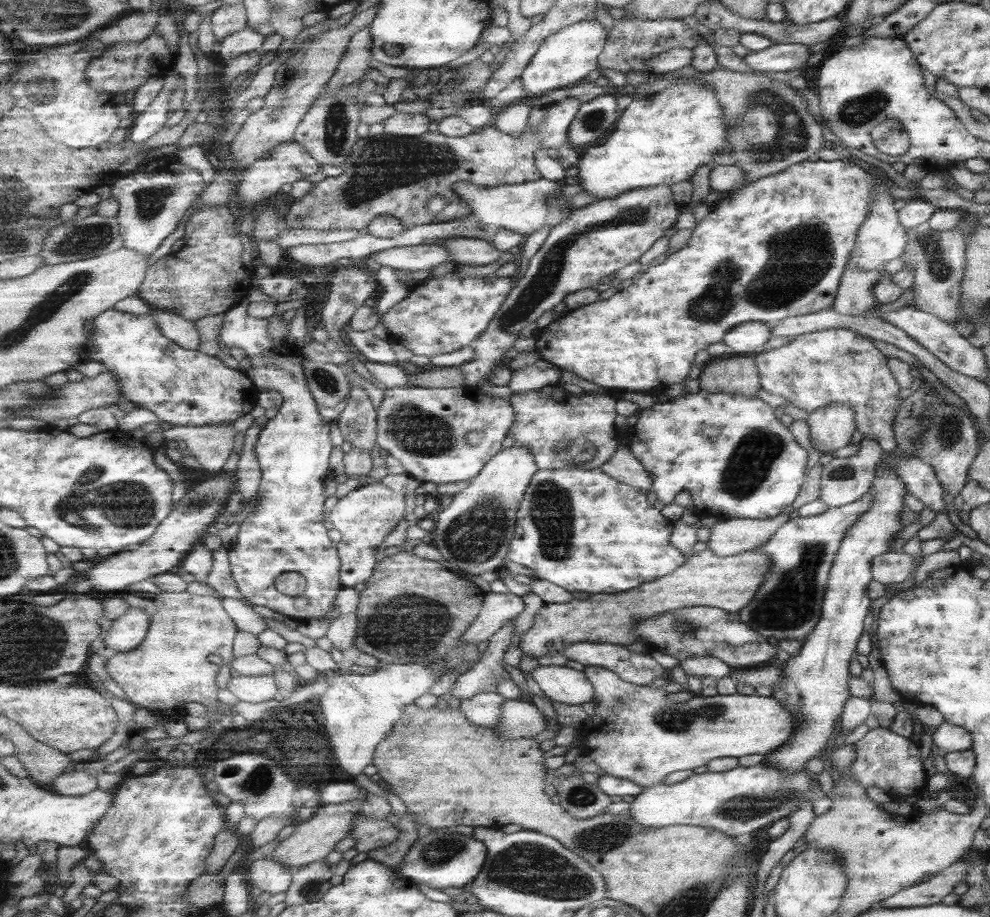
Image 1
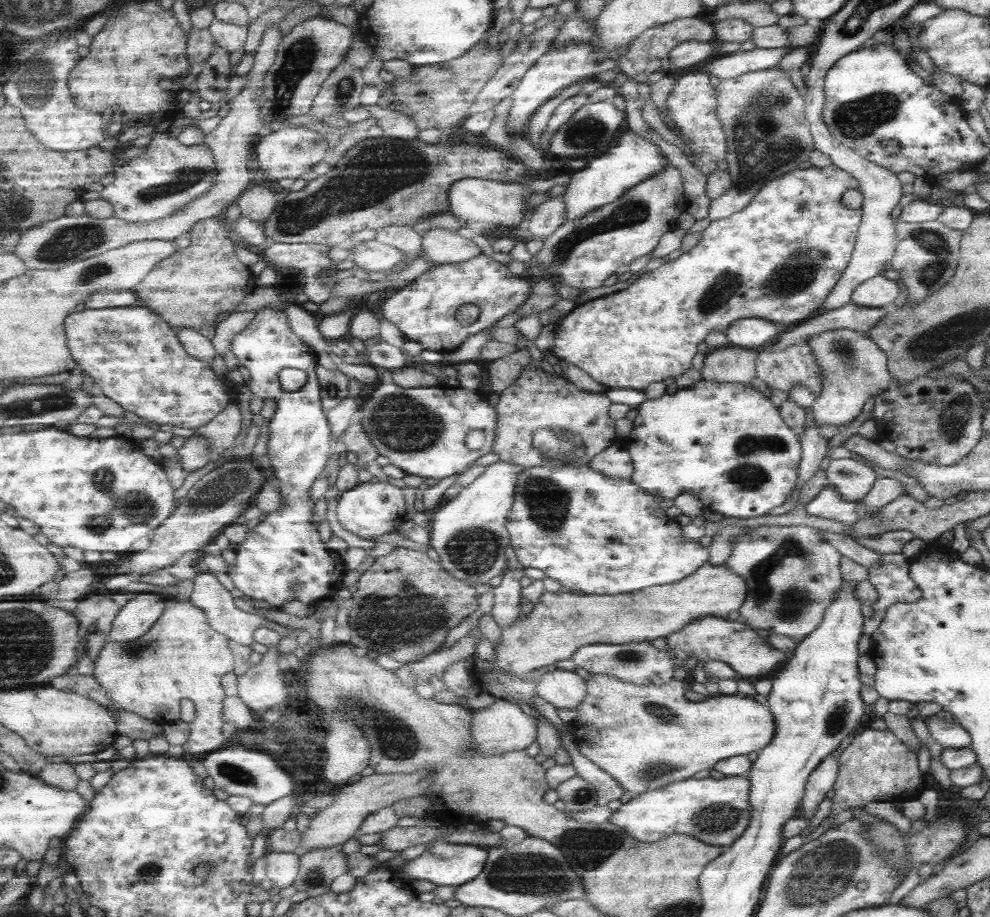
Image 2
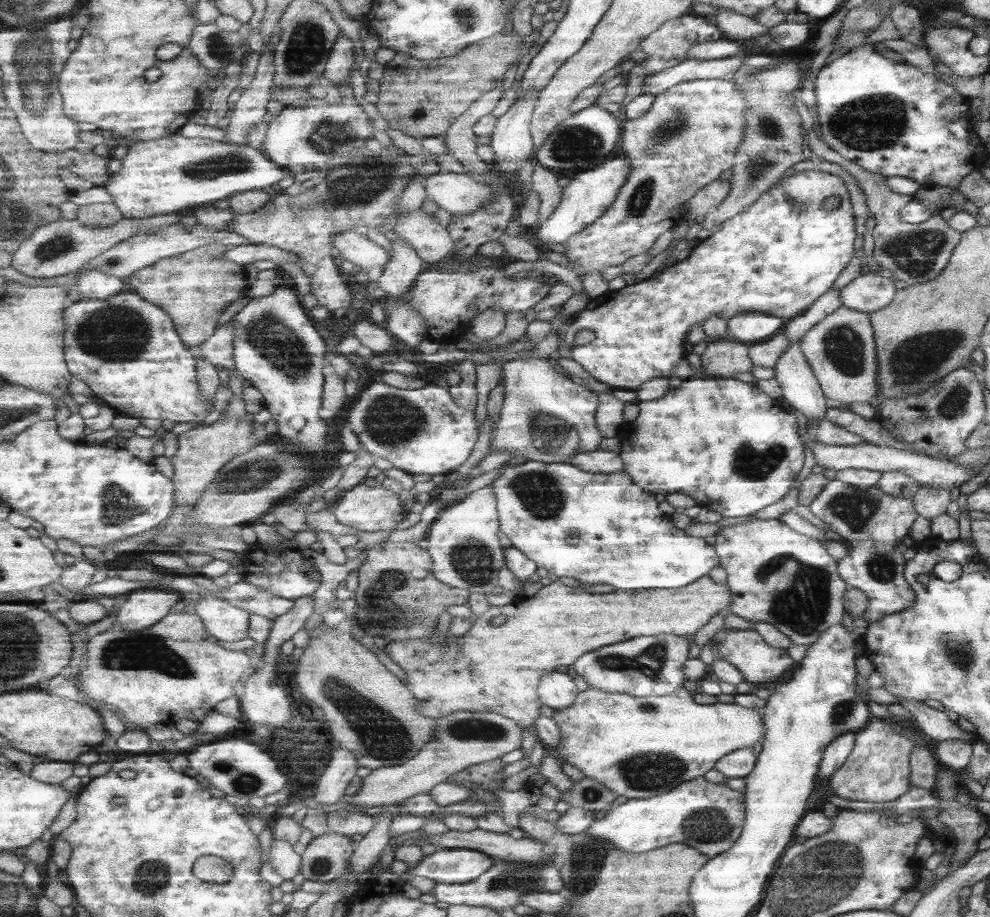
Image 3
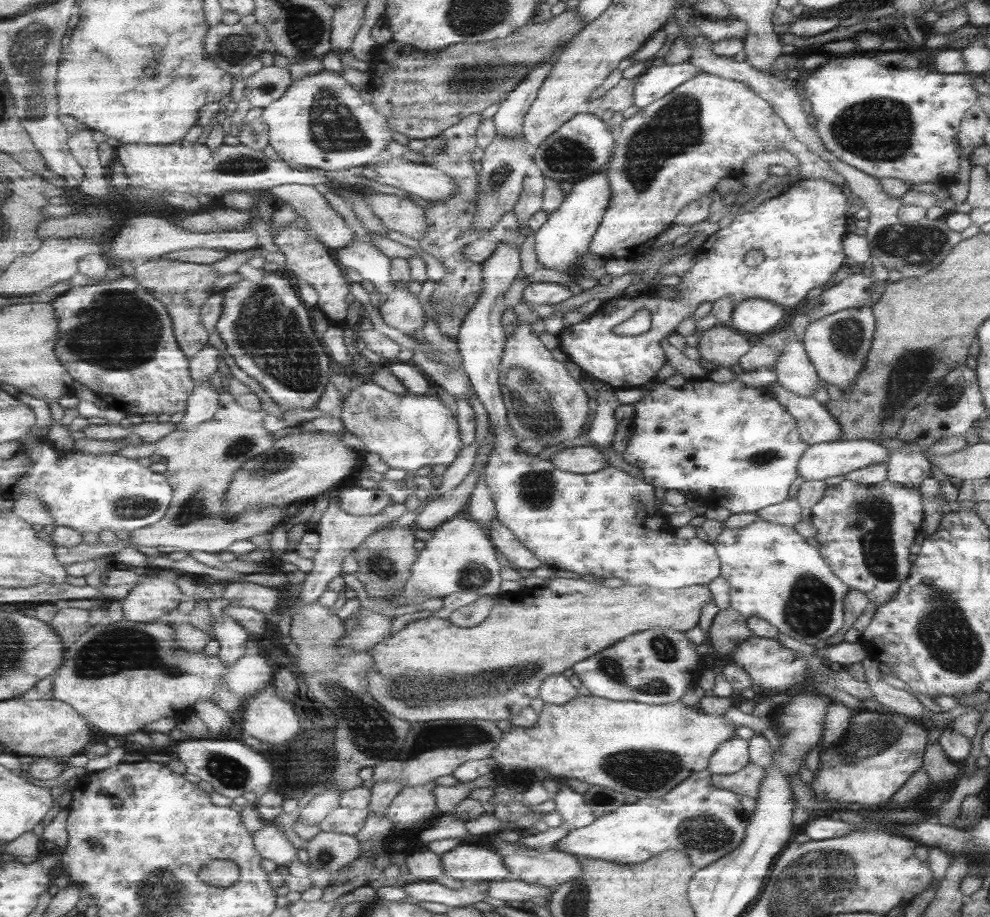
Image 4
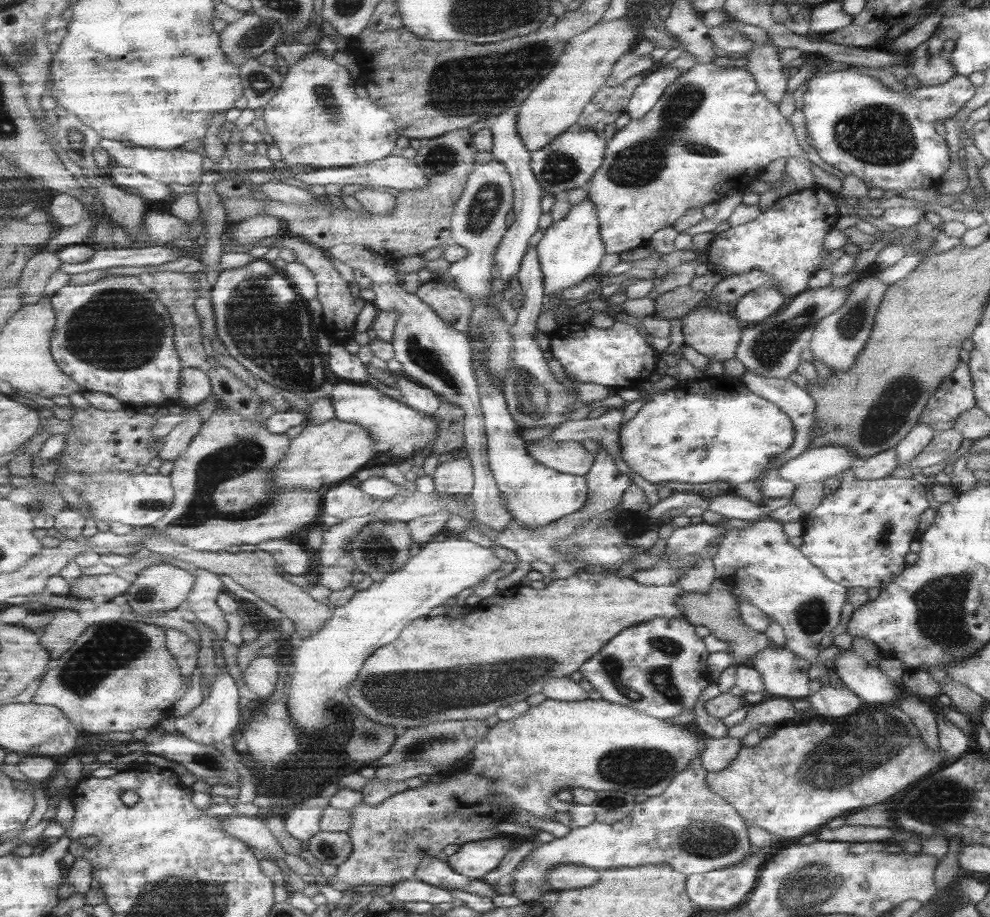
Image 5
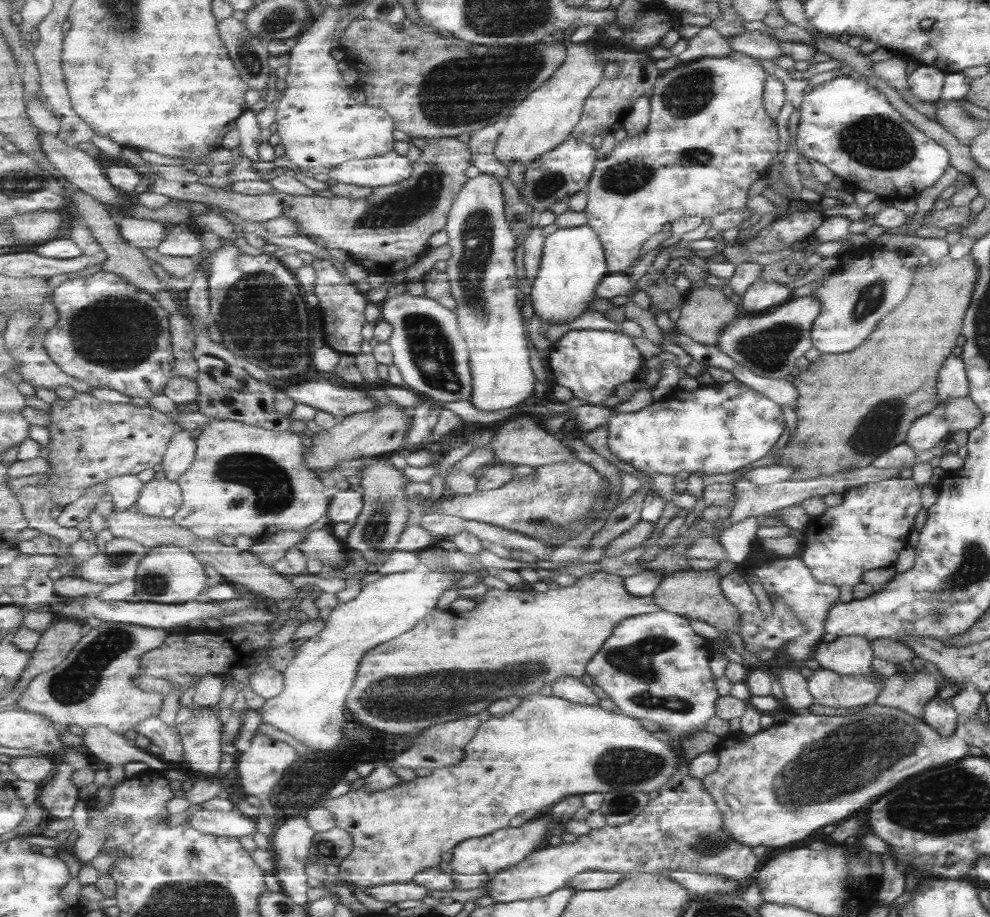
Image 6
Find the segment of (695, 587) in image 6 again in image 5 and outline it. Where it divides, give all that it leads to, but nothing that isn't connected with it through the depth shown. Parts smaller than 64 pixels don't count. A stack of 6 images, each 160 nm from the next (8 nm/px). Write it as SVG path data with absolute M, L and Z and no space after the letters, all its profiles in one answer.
M709 586L705 594L688 593L681 590L681 597L677 599L676 605L685 620L692 623L693 626L705 626L711 636L715 636L717 640L723 640L727 644L725 651L731 656L736 666L749 664L750 658L754 654L771 645L763 633L753 632L743 624L738 614L736 601L728 588L715 590L713 586Z

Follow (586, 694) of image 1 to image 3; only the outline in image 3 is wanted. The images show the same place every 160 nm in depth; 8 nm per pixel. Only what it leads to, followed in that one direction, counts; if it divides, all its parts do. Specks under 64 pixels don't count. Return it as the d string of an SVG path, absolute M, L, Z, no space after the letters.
M553 672L544 676L539 686L541 702L555 710L569 708L580 696L575 678L563 672Z

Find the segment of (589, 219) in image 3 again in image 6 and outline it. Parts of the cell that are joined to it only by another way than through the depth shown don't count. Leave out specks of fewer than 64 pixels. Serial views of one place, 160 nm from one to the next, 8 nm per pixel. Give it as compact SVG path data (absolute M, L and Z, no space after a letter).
M587 222L575 228L560 228L554 232L549 238L546 238L544 244L544 253L539 274L532 284L530 299L535 314L542 321L549 321L549 326L560 326L573 322L575 318L579 318L581 314L585 314L589 309L589 302L595 300L596 286L603 278L610 274L604 244L601 242L600 236L596 230Z

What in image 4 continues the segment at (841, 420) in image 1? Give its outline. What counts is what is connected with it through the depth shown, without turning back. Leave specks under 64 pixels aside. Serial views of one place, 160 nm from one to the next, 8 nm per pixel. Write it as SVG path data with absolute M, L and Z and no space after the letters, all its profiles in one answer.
M869 306L849 308L809 321L803 334L803 346L816 375L825 384L844 390L864 367L864 360L872 341L874 318Z

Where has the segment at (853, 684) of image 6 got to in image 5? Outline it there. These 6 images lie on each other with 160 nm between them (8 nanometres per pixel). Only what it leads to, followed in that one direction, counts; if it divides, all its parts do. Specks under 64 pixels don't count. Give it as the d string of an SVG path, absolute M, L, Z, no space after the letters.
M841 683L822 684L815 693L805 698L816 716L823 718L839 718L851 714L859 705L860 700Z

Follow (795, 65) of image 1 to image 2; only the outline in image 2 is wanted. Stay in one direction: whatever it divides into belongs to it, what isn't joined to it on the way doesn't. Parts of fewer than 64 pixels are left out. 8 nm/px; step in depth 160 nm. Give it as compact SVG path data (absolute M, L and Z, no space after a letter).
M789 46L773 49L757 49L749 51L737 51L734 54L719 57L698 68L701 72L713 76L718 80L725 78L737 78L741 74L757 70L777 68L779 61L790 52Z

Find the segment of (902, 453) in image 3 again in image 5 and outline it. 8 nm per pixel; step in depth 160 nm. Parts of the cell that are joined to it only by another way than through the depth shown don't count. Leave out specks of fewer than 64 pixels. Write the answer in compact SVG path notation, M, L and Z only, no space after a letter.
M827 445L805 449L795 458L779 465L778 475L796 487L801 483L823 482L851 468L859 461L849 449Z

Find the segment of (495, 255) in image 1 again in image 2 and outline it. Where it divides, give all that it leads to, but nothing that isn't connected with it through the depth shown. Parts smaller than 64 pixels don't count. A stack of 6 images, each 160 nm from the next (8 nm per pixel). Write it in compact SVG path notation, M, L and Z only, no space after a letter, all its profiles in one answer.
M425 225L421 232L425 256L437 265L457 264L483 254L474 240L459 236L457 231Z

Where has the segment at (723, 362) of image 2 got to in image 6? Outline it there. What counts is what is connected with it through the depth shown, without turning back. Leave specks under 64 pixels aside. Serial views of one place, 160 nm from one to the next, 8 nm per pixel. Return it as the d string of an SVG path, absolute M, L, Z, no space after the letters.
M715 286L690 288L685 299L675 322L677 330L695 342L715 347L723 327L740 312L739 306L729 301L726 289Z

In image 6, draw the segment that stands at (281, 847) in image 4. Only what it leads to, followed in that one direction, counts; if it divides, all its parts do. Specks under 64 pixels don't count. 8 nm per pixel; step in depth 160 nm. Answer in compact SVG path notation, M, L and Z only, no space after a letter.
M202 808L191 810L189 818L184 823L205 834L224 837L243 838L257 834L255 819L241 814L237 808L229 812Z

